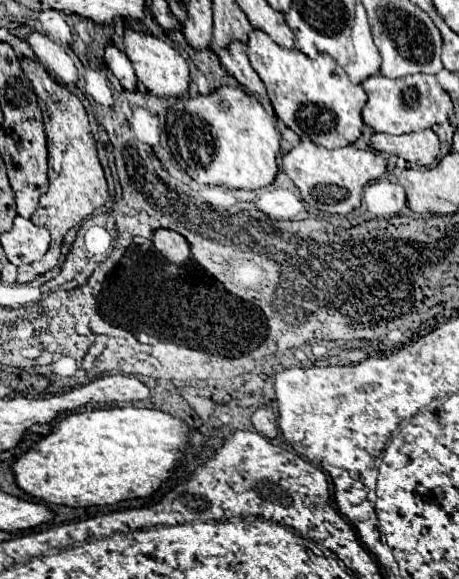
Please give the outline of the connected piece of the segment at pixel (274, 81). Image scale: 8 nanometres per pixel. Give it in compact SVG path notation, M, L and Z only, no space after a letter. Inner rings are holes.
M253 29L249 33L247 55L249 55L249 61L251 61L253 69L259 73L261 81L267 87L267 95L271 99L271 105L273 105L277 117L289 129L293 129L299 137L307 137L315 145L321 145L325 149L347 147L347 145L355 143L361 137L361 127L363 127L361 111L363 111L363 107L367 103L367 93L363 91L361 85L355 85L355 83L349 81L349 77L345 75L345 71L337 65L337 61L333 57L319 55L317 59L309 59L301 51L279 47L267 33L257 31L257 29Z

